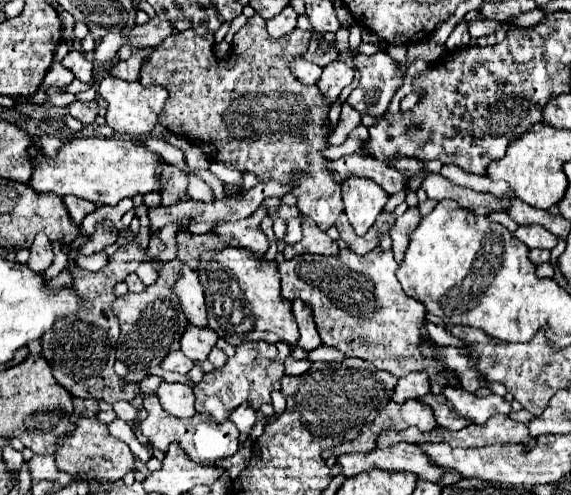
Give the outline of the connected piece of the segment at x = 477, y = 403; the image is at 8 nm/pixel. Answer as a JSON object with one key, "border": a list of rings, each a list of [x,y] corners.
{"border":[[[450,388],[450,390],[444,390],[444,396],[454,404],[458,414],[468,416],[478,424],[484,424],[494,414],[510,416],[510,412],[512,412],[510,402],[506,402],[502,396],[496,396],[496,394],[476,396],[462,388]]]}

